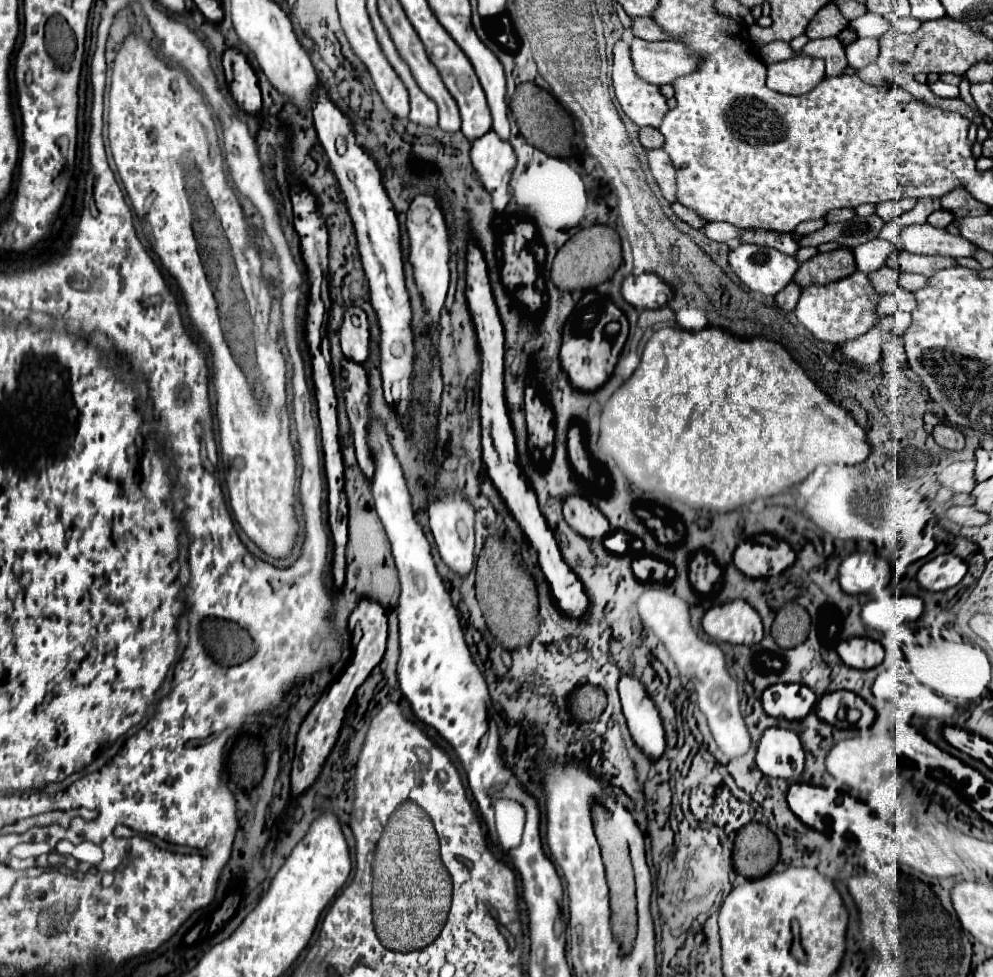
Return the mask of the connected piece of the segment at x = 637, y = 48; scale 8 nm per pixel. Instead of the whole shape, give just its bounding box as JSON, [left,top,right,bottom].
[631,40,699,86]

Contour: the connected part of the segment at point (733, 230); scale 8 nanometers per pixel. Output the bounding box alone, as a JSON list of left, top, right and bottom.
[703,222,741,244]

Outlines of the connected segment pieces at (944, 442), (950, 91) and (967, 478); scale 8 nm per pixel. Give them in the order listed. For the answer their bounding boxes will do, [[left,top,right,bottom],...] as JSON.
[[933,424,965,450],[929,80,959,98],[939,462,975,494]]

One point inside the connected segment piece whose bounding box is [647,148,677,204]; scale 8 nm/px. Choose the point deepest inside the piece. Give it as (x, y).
(661, 166)

